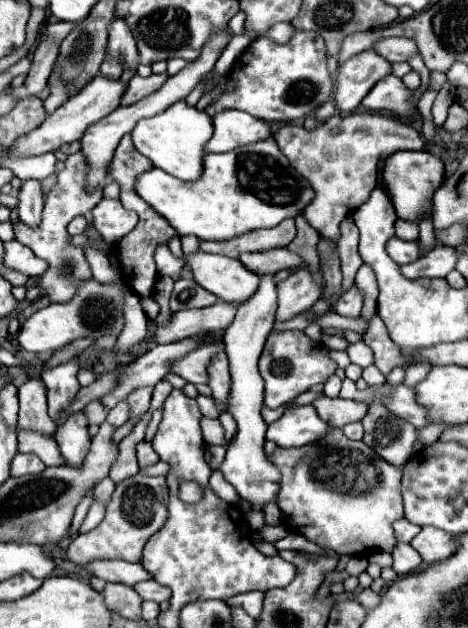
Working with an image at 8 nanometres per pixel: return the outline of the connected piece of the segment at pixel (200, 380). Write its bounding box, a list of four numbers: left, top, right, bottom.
[169,344,223,384]

